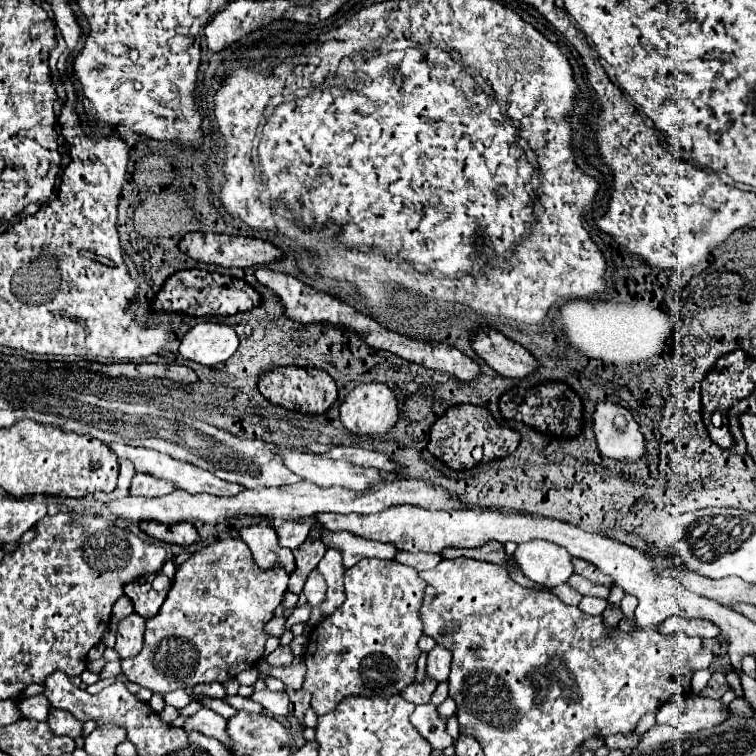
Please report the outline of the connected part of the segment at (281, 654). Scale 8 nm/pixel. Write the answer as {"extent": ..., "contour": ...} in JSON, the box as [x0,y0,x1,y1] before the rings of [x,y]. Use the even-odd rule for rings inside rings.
{"extent":[268,647,294,667],"contour":[[[278,647],[274,653],[268,655],[268,665],[272,665],[272,667],[288,667],[288,665],[292,665],[292,659],[294,657],[292,657],[288,647]]]}

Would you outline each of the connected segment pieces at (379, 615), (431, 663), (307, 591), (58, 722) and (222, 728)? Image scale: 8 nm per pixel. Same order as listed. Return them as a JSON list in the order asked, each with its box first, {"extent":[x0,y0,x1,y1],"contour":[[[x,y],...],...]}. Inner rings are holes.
[{"extent":[304,559,426,715],"contour":[[[362,559],[346,571],[344,587],[346,601],[312,629],[308,637],[308,651],[304,655],[304,691],[312,695],[312,709],[316,711],[316,715],[326,715],[334,711],[344,697],[392,697],[402,693],[414,681],[416,661],[422,653],[418,647],[418,639],[424,635],[420,607],[424,601],[426,581],[420,579],[416,569],[398,561]]]},{"extent":[428,647,450,683],"contour":[[[434,647],[430,653],[428,653],[428,675],[432,679],[436,679],[438,683],[442,681],[448,681],[448,673],[450,673],[450,651],[446,651],[444,647]]]},{"extent":[304,569,326,607],"contour":[[[316,569],[310,573],[310,577],[304,585],[304,595],[306,595],[310,607],[318,607],[326,597],[326,583],[324,583],[322,575]]]},{"extent":[46,707,82,739],"contour":[[[52,707],[46,723],[54,735],[68,735],[74,739],[82,733],[82,723],[76,721],[74,715],[70,715],[70,711],[64,711],[64,709]]]},{"extent":[184,707,234,747],"contour":[[[208,707],[200,709],[196,715],[192,715],[192,719],[184,725],[184,729],[190,729],[190,731],[200,731],[208,737],[214,737],[218,741],[222,741],[226,747],[232,747],[234,741],[230,739],[228,731],[226,731],[228,723],[224,717],[220,717],[218,713],[210,711]]]}]

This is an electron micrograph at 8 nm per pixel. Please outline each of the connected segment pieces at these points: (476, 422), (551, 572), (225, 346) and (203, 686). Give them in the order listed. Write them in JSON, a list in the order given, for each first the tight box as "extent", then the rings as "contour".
[{"extent":[428,405,520,471],"contour":[[[458,405],[450,407],[440,421],[436,421],[430,429],[430,441],[428,451],[440,459],[446,467],[454,471],[466,471],[472,469],[472,449],[480,447],[484,451],[482,463],[490,463],[496,459],[504,459],[508,453],[512,453],[518,447],[520,435],[508,427],[500,427],[488,409],[476,407],[476,405]]]},{"extent":[512,539,574,587],"contour":[[[544,539],[520,543],[512,557],[530,581],[548,587],[566,583],[568,577],[574,573],[568,551],[562,551],[562,547]]]},{"extent":[180,323,236,365],"contour":[[[198,323],[180,341],[180,357],[200,365],[218,365],[230,359],[236,349],[236,331],[222,323]]]},{"extent":[190,683,226,699],"contour":[[[198,683],[198,685],[194,685],[190,689],[190,693],[194,693],[194,695],[206,695],[206,697],[216,697],[216,699],[226,697],[224,687],[220,683]]]}]

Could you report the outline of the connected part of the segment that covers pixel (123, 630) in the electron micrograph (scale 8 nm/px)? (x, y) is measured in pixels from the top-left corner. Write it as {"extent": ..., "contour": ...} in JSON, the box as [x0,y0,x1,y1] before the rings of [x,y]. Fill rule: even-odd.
{"extent":[116,613,144,659],"contour":[[[132,613],[118,625],[118,635],[116,635],[116,651],[120,659],[128,659],[138,655],[142,651],[144,643],[144,619],[138,613]]]}

